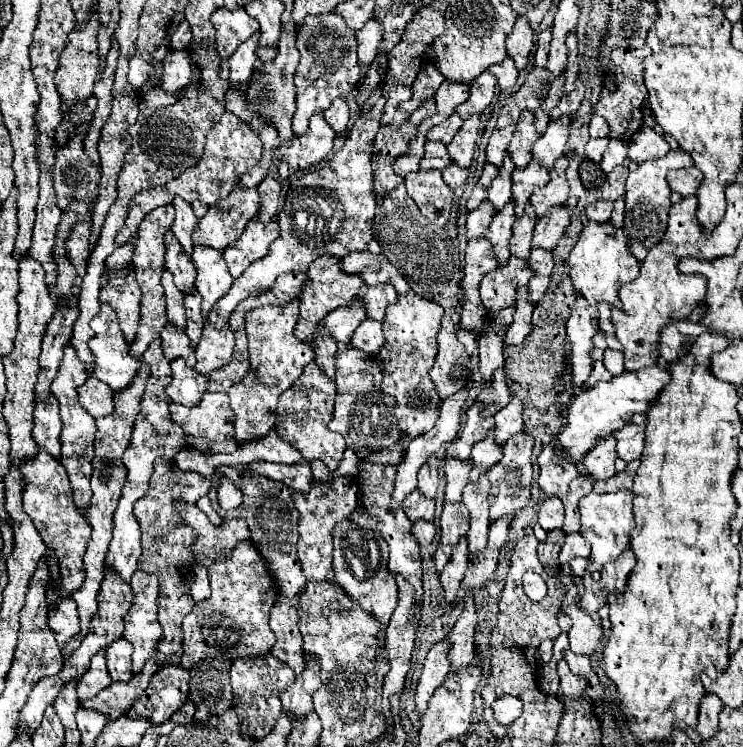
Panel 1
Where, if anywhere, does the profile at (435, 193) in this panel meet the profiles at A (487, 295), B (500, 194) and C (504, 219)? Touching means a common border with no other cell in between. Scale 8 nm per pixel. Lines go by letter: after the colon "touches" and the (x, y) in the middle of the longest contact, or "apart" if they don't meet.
A: apart
B: apart
C: apart

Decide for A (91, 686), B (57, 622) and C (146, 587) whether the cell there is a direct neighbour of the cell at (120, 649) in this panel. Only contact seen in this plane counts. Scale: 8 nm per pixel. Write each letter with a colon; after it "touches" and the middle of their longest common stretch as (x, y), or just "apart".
A: touches (105, 666)
B: apart
C: touches (131, 653)

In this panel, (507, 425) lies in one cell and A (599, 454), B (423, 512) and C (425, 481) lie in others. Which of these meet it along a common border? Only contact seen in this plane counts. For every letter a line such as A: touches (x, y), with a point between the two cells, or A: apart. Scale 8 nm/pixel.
A: apart
B: apart
C: apart

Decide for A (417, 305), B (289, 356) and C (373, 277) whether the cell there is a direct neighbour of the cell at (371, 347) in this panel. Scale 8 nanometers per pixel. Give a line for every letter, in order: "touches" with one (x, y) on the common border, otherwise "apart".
A: touches (384, 338)
B: apart
C: apart

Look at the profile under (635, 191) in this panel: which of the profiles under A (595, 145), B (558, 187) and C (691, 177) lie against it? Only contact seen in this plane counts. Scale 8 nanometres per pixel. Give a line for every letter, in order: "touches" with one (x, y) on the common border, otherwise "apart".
A: apart
B: apart
C: touches (674, 169)

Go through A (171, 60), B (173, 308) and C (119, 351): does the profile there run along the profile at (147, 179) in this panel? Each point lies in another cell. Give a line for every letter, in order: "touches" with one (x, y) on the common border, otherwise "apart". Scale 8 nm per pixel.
A: touches (191, 70)
B: apart
C: touches (92, 338)

